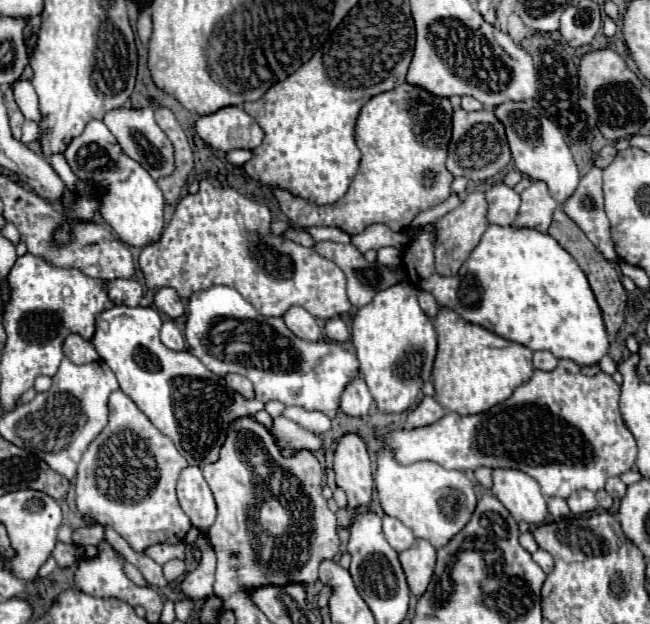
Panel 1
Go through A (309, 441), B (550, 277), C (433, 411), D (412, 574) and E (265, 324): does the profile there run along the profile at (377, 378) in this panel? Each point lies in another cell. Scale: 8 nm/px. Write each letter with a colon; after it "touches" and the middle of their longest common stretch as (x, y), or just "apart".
A: apart
B: touches (412, 284)
C: touches (414, 404)
D: apart
E: touches (357, 359)

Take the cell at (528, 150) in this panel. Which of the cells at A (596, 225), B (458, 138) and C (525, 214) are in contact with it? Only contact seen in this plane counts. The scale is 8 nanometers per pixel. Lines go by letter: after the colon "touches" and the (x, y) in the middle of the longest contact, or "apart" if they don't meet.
A: touches (573, 191)
B: touches (505, 134)
C: touches (547, 190)

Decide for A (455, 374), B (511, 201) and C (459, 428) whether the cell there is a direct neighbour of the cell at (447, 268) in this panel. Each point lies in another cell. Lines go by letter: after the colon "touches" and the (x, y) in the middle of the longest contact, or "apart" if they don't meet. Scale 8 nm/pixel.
A: apart
B: touches (487, 207)
C: apart

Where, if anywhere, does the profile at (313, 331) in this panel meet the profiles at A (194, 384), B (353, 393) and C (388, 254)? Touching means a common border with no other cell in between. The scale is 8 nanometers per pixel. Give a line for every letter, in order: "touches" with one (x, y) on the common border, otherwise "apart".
A: apart
B: apart
C: apart

